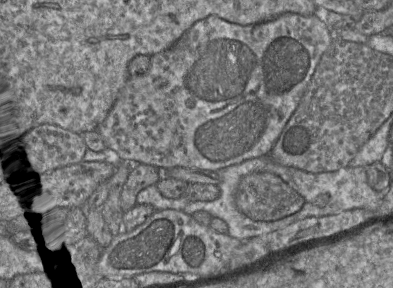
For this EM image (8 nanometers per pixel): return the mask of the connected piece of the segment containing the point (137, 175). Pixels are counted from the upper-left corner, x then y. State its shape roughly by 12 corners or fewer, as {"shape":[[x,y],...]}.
{"shape":[[134,164],[120,194],[123,212],[137,203],[138,193],[156,185],[162,170]]}

